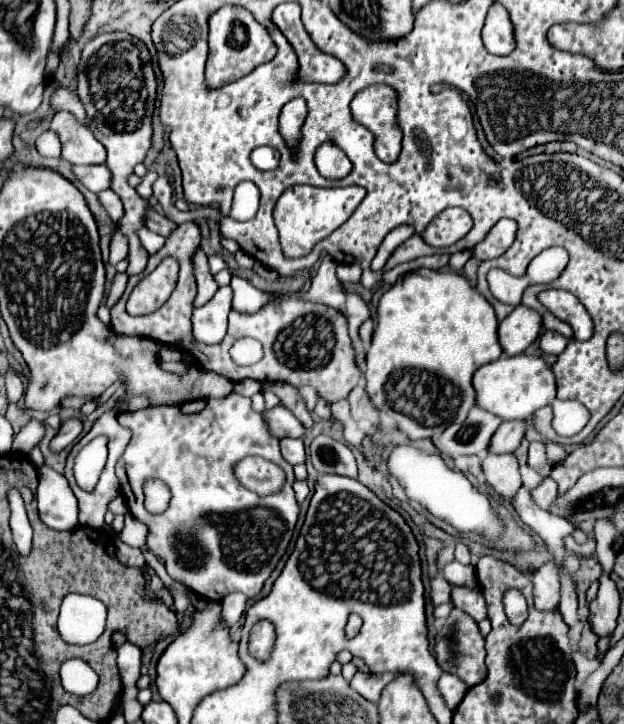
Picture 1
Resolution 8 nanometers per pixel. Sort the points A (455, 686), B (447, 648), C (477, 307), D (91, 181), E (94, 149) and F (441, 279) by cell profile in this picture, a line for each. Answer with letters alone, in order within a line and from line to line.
A
B
C F
D
E

